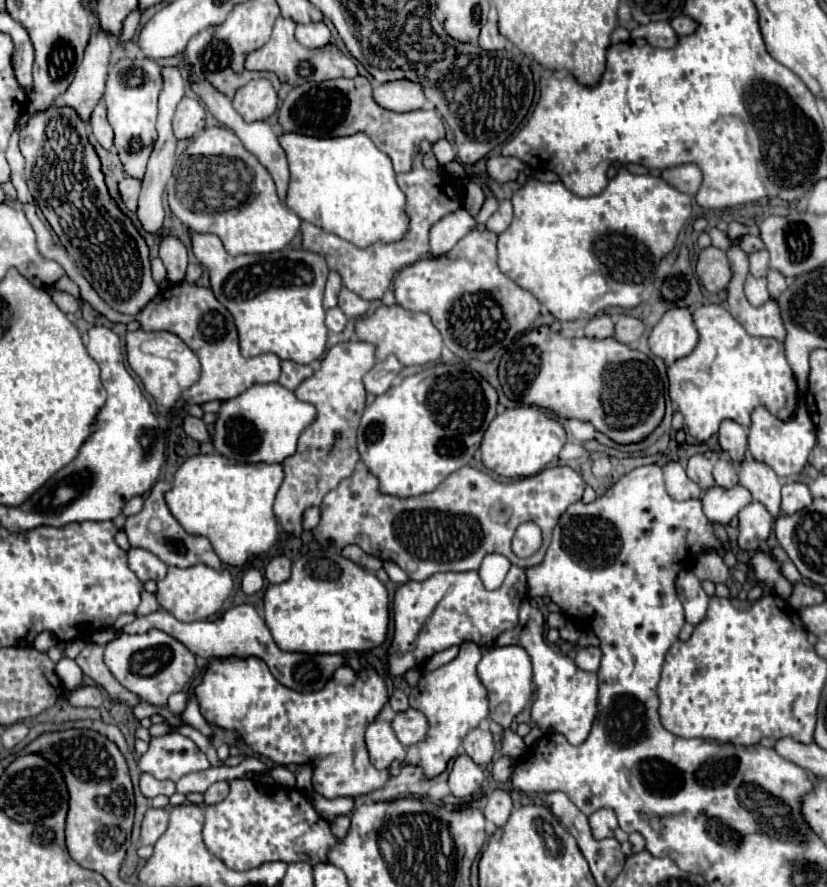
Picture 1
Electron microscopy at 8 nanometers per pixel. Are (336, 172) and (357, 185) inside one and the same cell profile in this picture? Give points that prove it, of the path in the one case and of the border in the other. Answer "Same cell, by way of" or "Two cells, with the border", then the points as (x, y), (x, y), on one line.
Same cell, by way of (352, 185)

